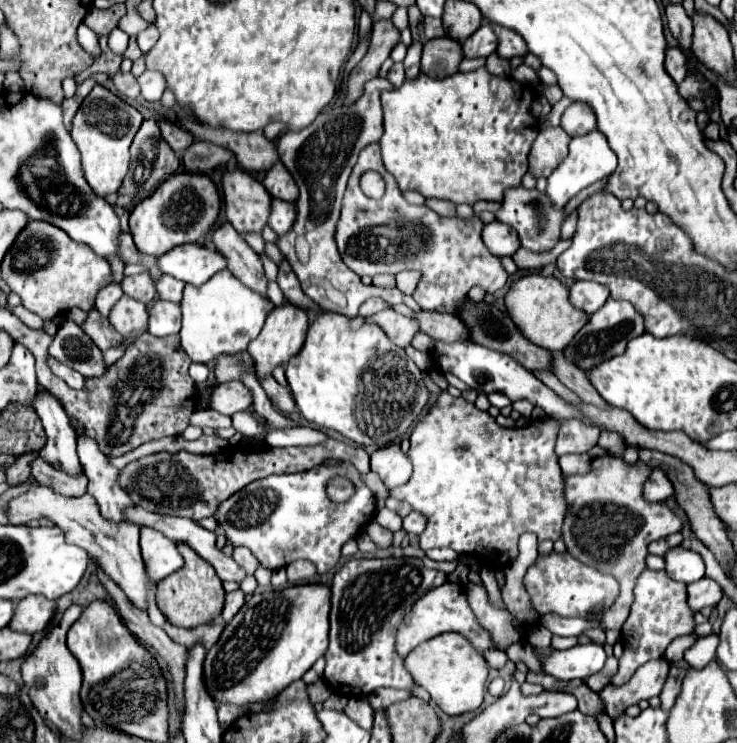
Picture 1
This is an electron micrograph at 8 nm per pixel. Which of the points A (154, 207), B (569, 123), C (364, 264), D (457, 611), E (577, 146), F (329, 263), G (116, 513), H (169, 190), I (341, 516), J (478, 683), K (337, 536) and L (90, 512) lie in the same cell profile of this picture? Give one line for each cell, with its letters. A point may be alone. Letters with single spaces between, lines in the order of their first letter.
A H
B
C
D
E
F
G
I K
J
L

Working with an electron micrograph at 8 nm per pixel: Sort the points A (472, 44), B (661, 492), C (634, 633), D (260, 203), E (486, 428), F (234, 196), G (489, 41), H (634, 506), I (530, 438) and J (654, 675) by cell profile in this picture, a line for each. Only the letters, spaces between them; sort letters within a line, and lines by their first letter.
A G
B
C
D F
E I
H
J

